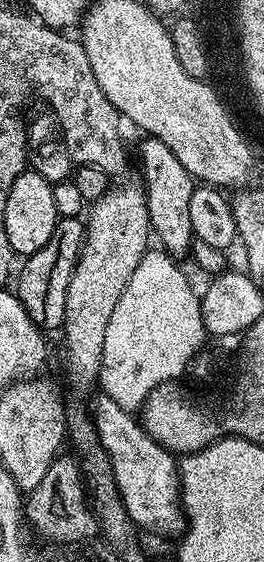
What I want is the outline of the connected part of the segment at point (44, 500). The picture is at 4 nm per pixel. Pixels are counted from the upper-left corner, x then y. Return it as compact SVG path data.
M56 456L49 471L45 471L45 479L41 479L41 483L26 494L25 520L36 534L39 532L47 541L56 541L59 545L79 545L100 532L99 518L89 500L89 493L87 497L88 486L78 460L71 458L70 461L63 456Z

